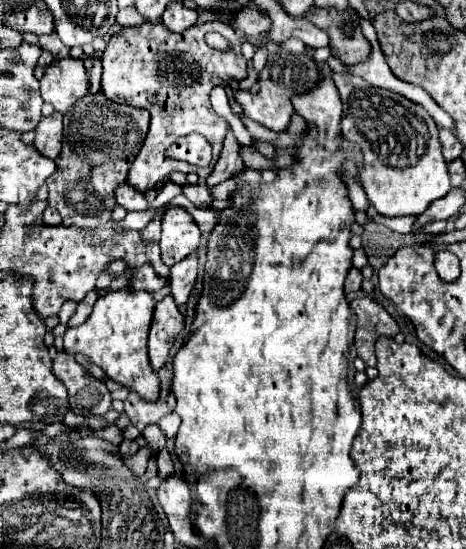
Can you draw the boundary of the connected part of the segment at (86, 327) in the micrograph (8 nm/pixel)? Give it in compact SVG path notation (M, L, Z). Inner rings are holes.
M116 290L100 296L92 314L80 326L68 328L64 334L64 350L68 354L86 354L98 364L110 380L138 392L142 398L156 402L160 396L160 378L156 376L148 358L148 330L156 300L150 292Z

